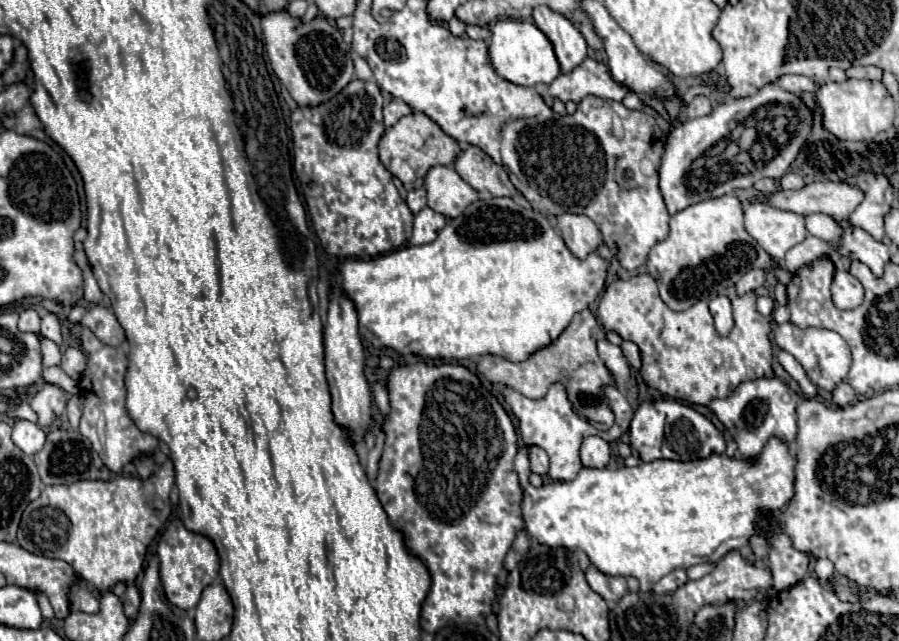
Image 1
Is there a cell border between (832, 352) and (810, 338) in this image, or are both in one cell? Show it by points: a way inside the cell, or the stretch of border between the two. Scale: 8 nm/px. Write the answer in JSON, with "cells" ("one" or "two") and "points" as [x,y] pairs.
{"cells":"one","points":[[830,347]]}

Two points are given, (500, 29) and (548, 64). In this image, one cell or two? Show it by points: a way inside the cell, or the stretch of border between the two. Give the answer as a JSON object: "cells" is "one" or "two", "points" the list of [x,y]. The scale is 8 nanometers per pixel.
{"cells":"one","points":[[531,47]]}

